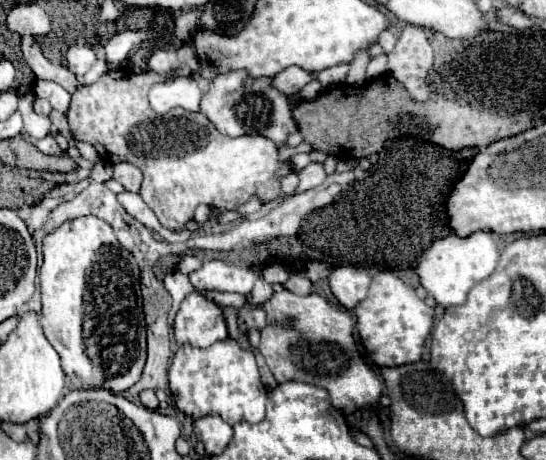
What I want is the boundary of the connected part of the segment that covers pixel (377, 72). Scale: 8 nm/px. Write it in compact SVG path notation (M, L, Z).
M381 54L381 56L377 56L375 60L369 62L369 66L367 66L367 80L373 80L373 78L381 76L383 72L387 72L387 56L385 54Z

